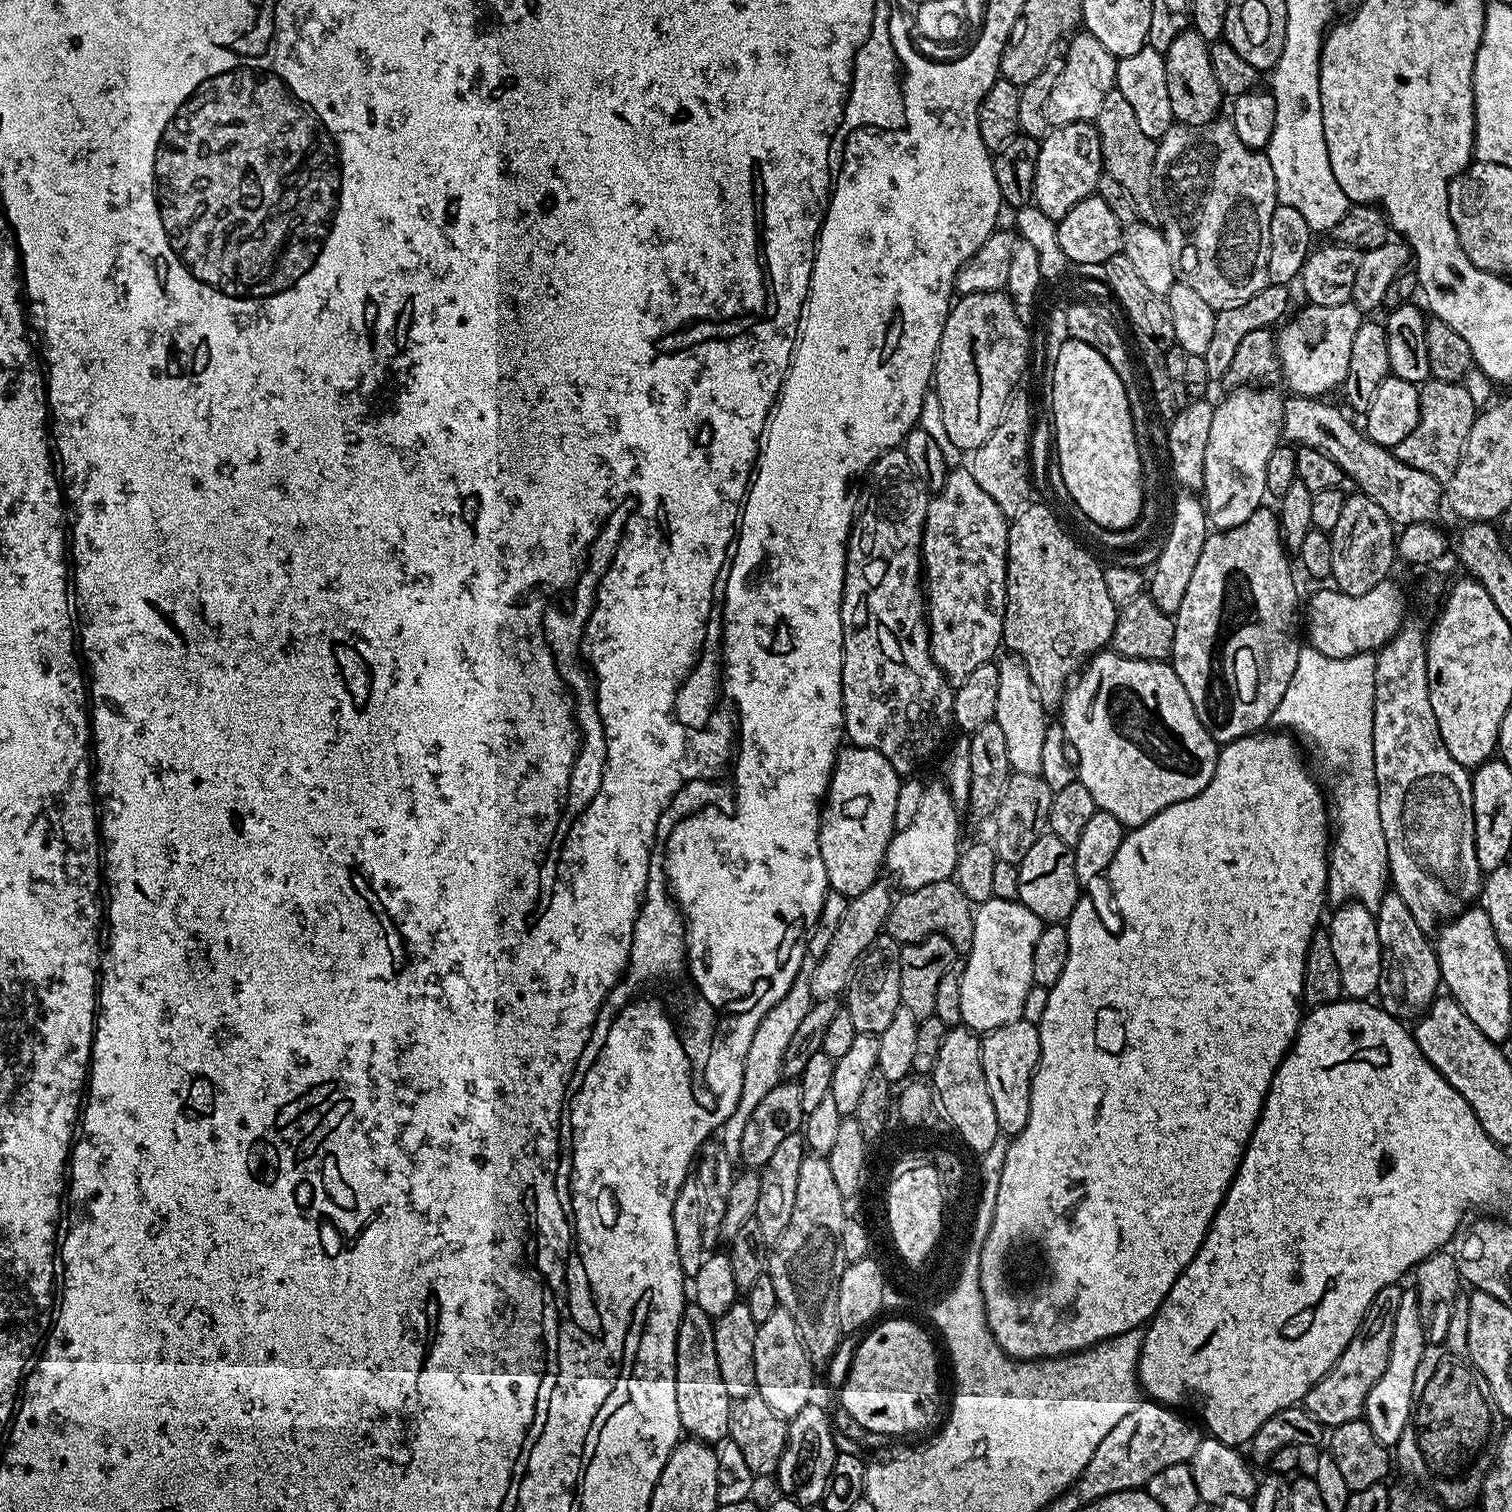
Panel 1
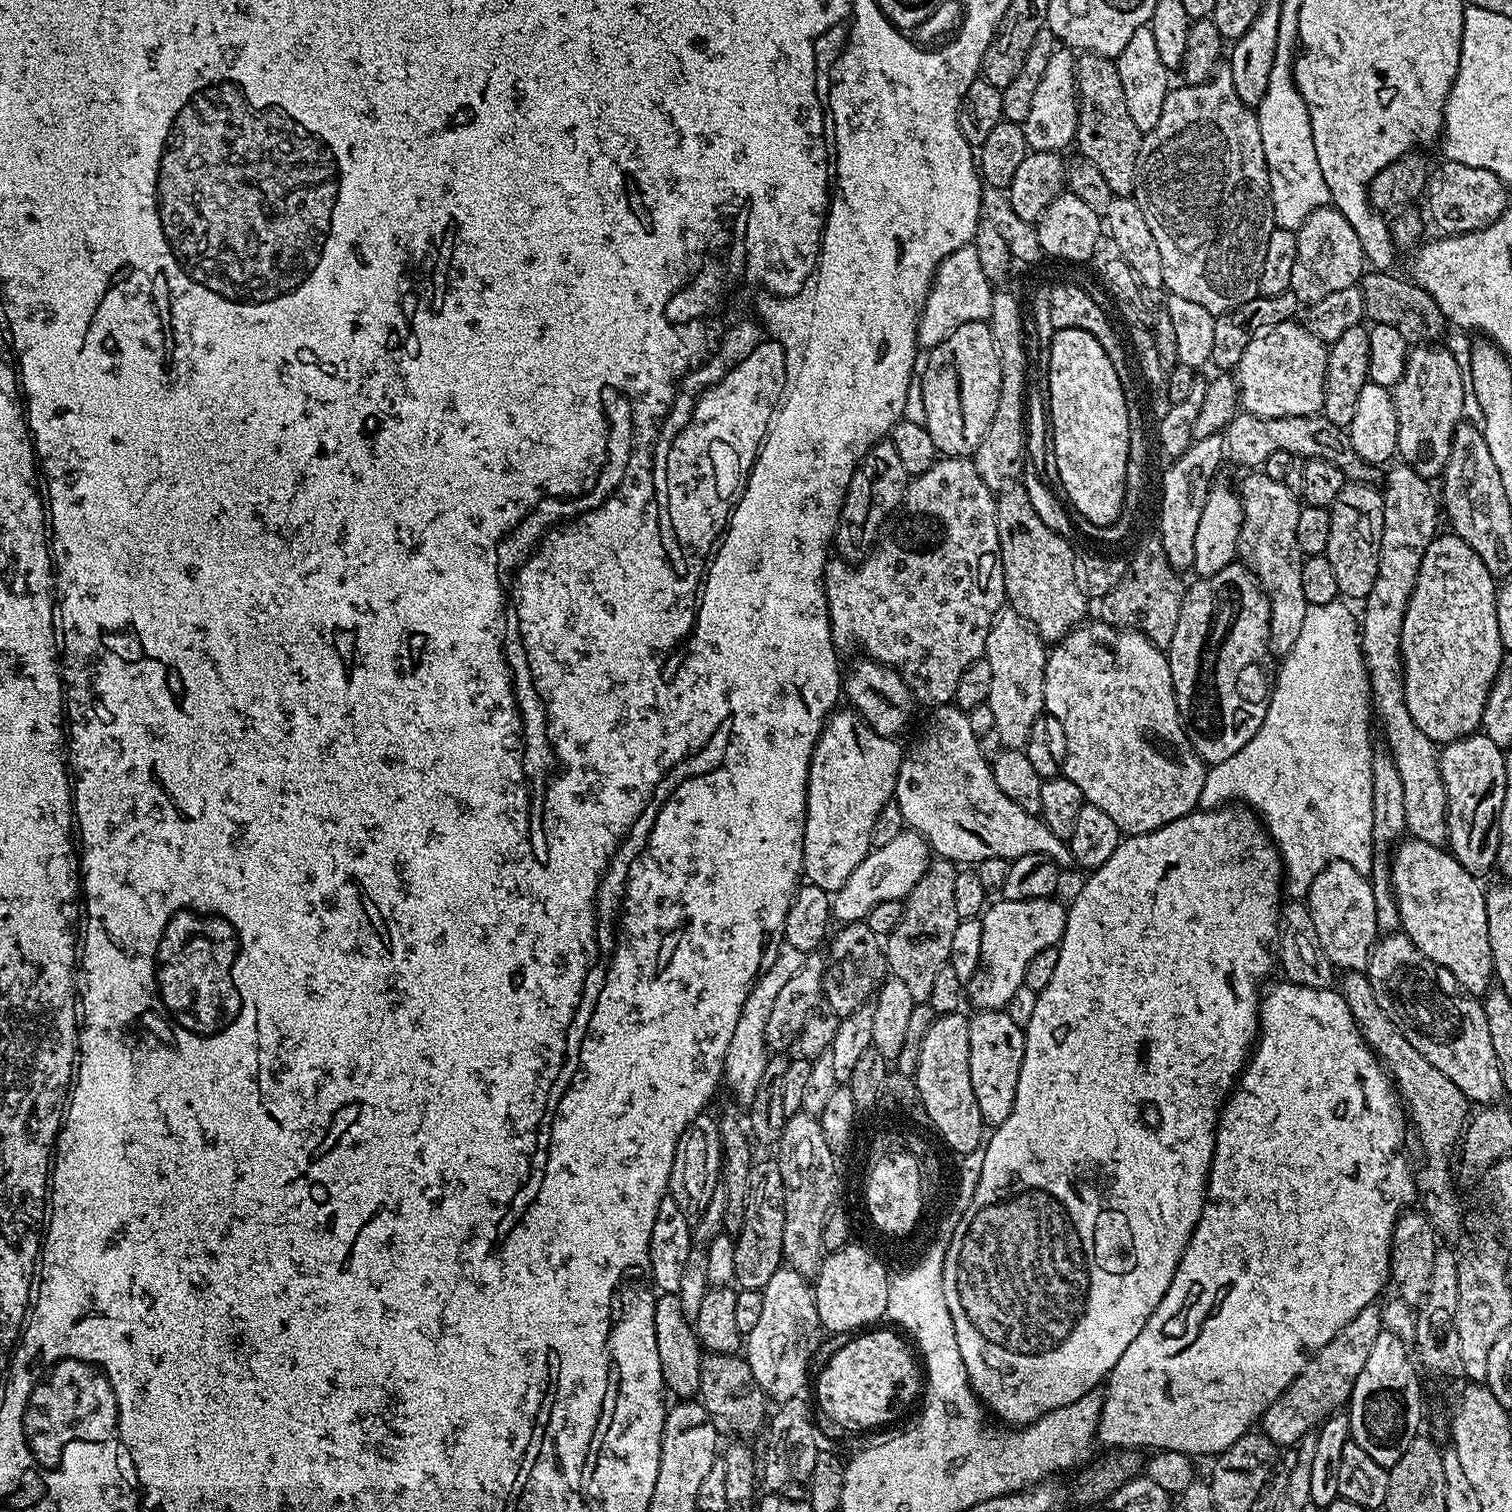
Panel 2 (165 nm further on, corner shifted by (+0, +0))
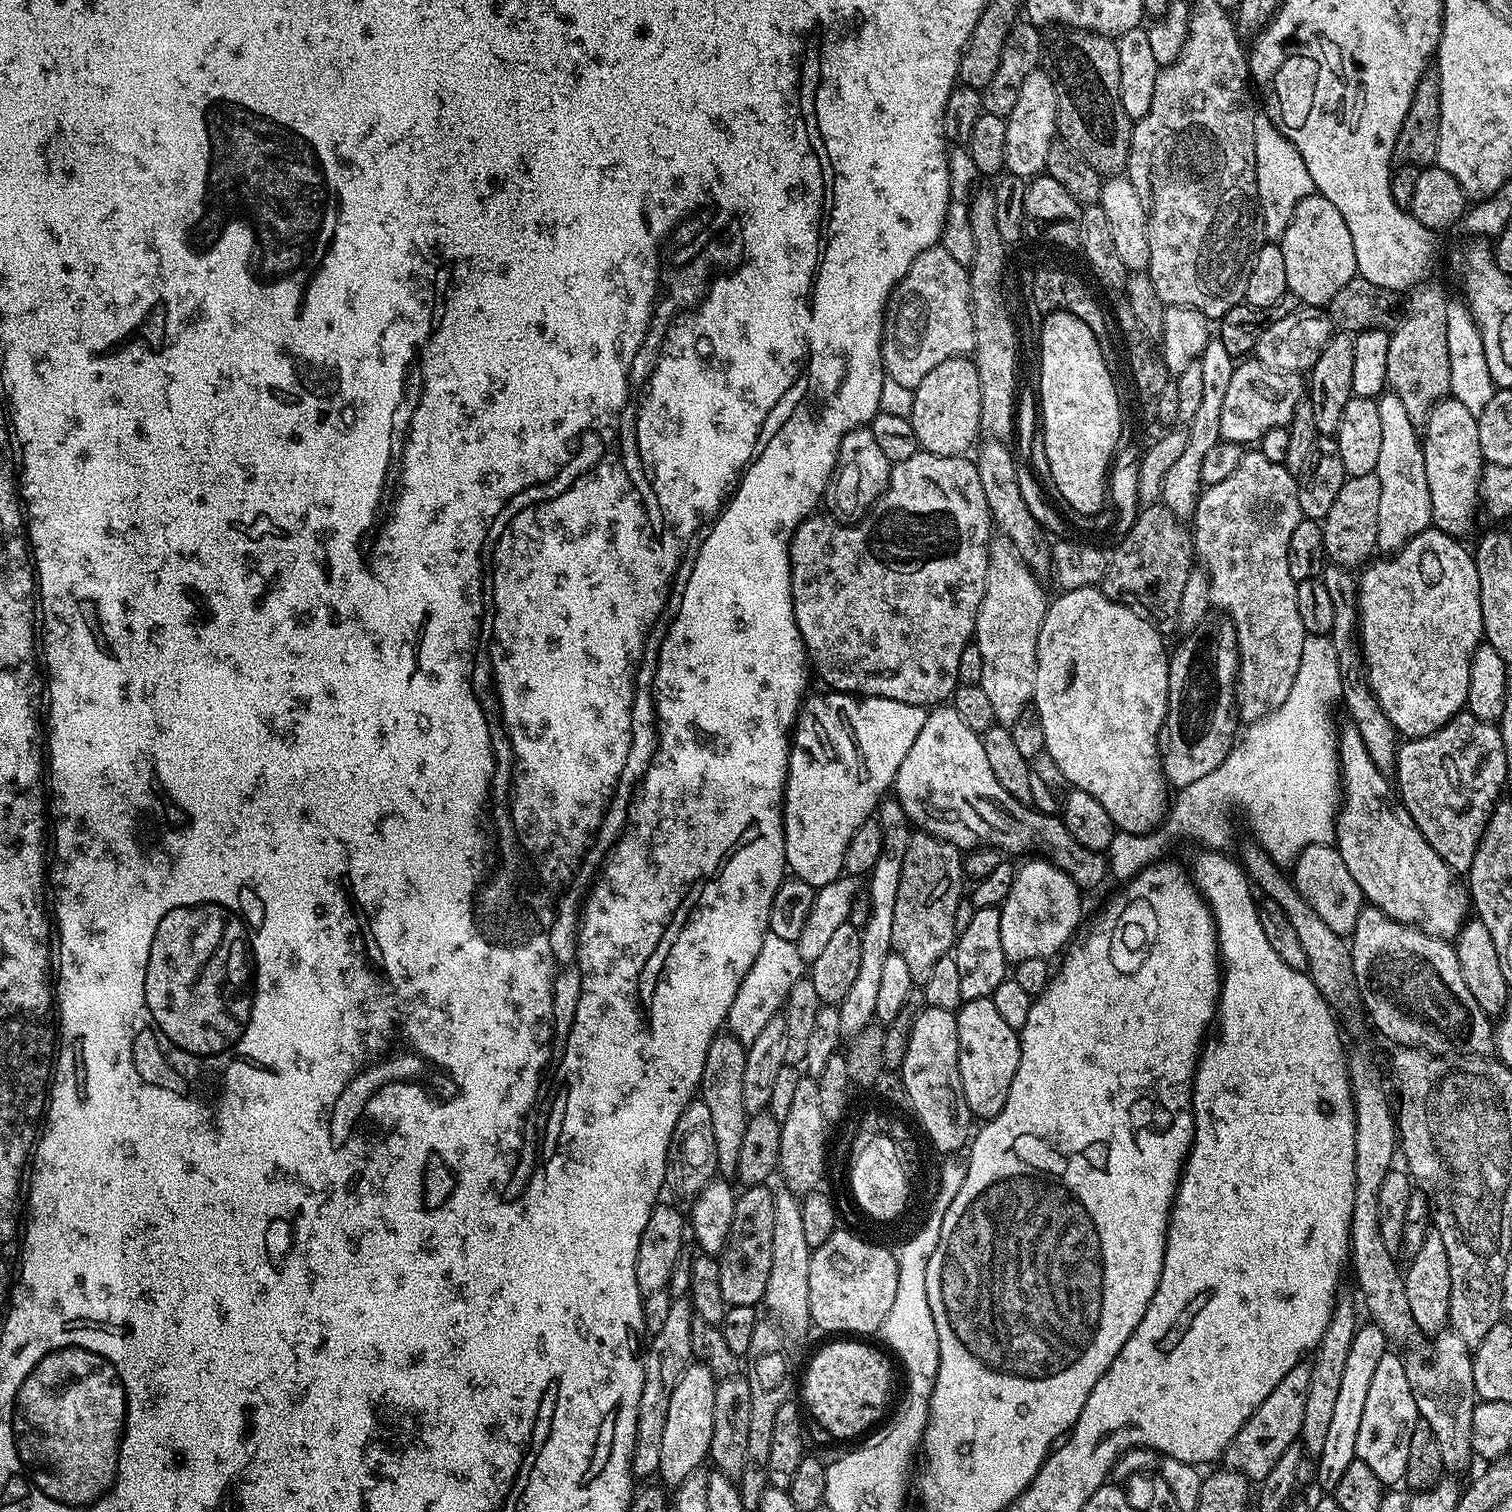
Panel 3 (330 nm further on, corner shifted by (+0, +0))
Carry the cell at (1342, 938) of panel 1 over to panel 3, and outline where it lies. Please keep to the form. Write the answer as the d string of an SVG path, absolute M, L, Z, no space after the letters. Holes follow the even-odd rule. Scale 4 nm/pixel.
M1311 844L1303 848L1294 861L1294 883L1300 896L1320 915L1330 930L1341 934L1351 933L1361 908L1365 907L1364 893L1350 874L1342 854L1332 844Z

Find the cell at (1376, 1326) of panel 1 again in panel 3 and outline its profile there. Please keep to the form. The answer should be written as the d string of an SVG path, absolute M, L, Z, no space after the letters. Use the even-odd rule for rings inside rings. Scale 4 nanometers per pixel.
M1301 1362L1270 1390L1266 1402L1250 1414L1250 1418L1238 1430L1238 1434L1230 1442L1230 1446L1224 1451L1222 1460L1229 1469L1236 1469L1242 1475L1246 1476L1249 1481L1259 1482L1265 1480L1274 1470L1274 1462L1286 1454L1286 1450L1291 1444L1300 1440L1300 1426L1298 1423L1298 1414L1303 1413L1306 1394L1310 1386L1311 1367L1307 1363Z

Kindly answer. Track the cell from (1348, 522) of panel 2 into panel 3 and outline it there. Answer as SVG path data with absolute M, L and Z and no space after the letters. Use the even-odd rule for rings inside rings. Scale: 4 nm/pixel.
M1375 472L1345 479L1342 490L1338 490L1338 498L1334 498L1334 506L1330 506L1322 521L1324 550L1333 565L1344 570L1359 569L1373 559L1377 551L1379 497L1380 483Z

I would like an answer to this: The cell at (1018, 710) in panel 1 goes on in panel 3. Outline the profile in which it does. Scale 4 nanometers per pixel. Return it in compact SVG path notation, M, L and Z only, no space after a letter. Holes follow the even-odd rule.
M1007 538L993 539L988 545L988 585L982 598L982 606L976 615L974 642L982 650L982 678L980 685L986 690L994 706L994 714L1001 725L1011 726L1022 710L1033 703L1036 694L1036 651L1038 636L1042 630L1044 615L1048 613L1049 597L1044 597L1044 588L1035 572L1025 564Z

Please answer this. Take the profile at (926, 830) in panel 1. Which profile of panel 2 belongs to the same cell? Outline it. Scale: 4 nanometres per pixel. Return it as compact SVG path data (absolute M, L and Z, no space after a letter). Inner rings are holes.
M905 830L898 838L886 842L886 846L875 846L867 858L846 878L838 891L832 896L832 919L841 925L852 924L856 920L867 921L870 910L878 902L903 901L918 884L918 878L926 874L930 863L928 841L919 832Z

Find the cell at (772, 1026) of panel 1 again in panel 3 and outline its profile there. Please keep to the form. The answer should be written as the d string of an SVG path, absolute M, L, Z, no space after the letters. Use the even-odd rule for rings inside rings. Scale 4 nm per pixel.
M769 932L762 942L762 950L758 950L758 958L754 958L754 966L750 966L746 978L742 978L738 986L738 994L734 994L726 1021L727 1031L735 1034L741 1044L752 1044L769 1022L777 1019L790 990L805 976L806 961L798 954L795 943Z

